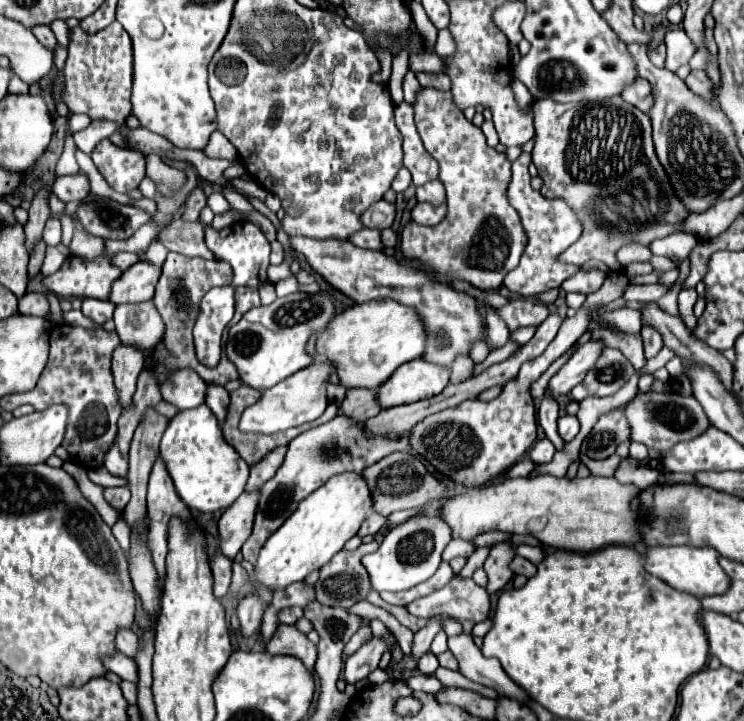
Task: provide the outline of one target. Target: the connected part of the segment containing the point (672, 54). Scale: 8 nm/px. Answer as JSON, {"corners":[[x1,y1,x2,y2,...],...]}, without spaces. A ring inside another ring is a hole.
{"corners":[[671,26,665,34,665,46,667,46,667,60,665,68,675,72,679,66,687,64,689,58,695,54,695,46,679,26]]}

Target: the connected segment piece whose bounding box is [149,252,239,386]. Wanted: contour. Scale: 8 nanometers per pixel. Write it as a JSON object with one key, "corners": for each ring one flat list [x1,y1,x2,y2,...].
{"corners":[[169,252,167,260,163,264,163,274,159,278,159,288,155,288,155,308,163,318,165,324,165,334,161,342,151,350,151,372,155,380,161,384,165,382,173,372,191,366,205,382,225,386,231,380,239,380,239,372,235,364,227,358,221,360,217,368,203,368,195,360,195,350,193,350,193,326,199,316,199,304,201,298,215,286,227,286,231,284,231,266,221,260,203,260,203,258,187,258,183,254]]}

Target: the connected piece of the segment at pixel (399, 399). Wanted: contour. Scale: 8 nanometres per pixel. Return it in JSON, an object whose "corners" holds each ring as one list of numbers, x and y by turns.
{"corners":[[423,358,401,364,391,380,379,388,379,402,387,406,399,406,407,402,417,402,421,398,437,396,449,384,451,366,431,364]]}

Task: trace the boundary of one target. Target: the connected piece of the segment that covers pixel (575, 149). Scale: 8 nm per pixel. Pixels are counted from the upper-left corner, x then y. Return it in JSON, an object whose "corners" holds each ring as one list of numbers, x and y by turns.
{"corners":[[621,96,607,98,603,102,577,102,577,104,561,104,551,98,535,100,535,148,533,148,533,164,543,178,541,194,547,198,563,198,583,220,581,238,571,244,559,260,567,264,583,266,589,260,597,260,607,264,607,268,619,268,615,252,629,244,641,242,649,244,655,238,663,238,671,232,679,230,679,224,687,218,683,206,675,200,675,192,659,164,653,140,651,140,651,120,639,108,627,104]]}

